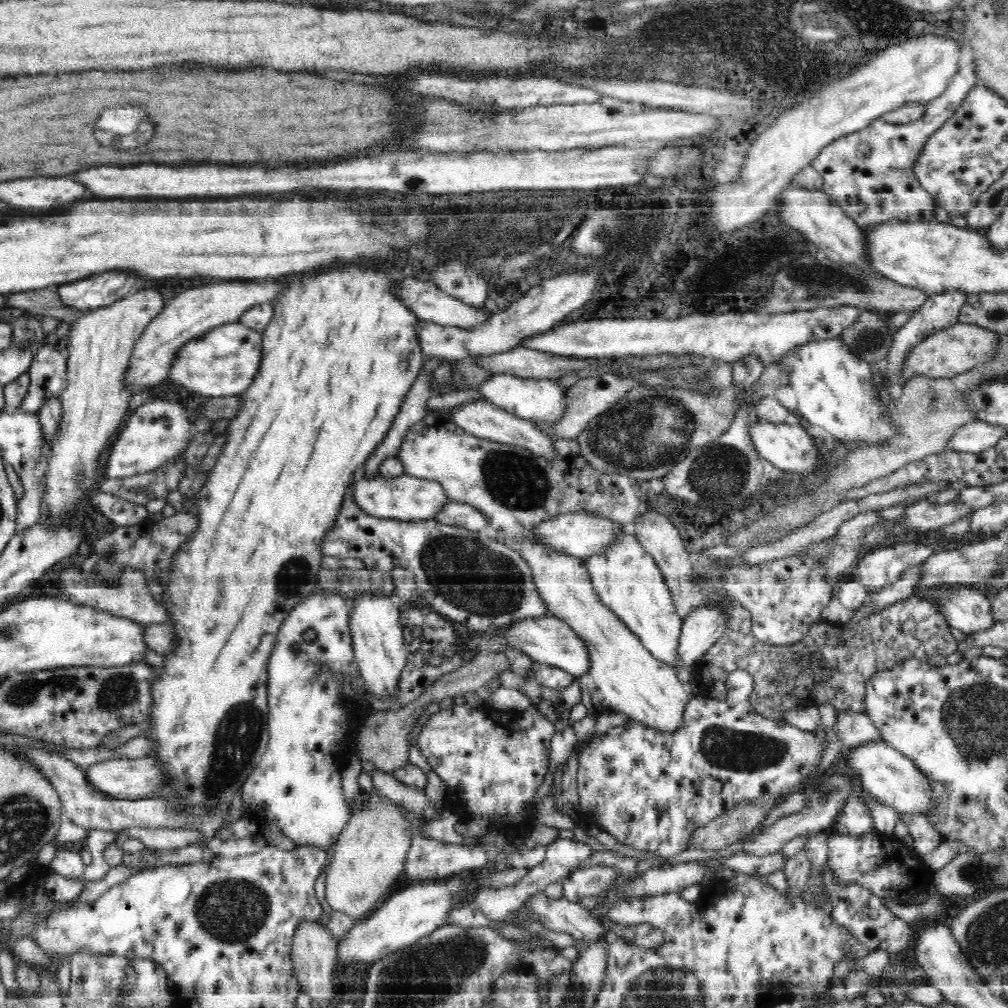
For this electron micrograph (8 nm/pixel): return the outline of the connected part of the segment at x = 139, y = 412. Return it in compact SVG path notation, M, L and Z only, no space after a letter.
M163 399L152 400L134 408L130 422L126 422L126 428L120 432L118 442L108 454L106 478L126 479L134 474L154 472L183 458L186 452L184 450L190 446L194 434L192 423L188 419L190 412L182 402Z

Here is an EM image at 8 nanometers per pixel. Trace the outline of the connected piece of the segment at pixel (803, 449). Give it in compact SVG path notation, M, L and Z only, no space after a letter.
M754 420L750 424L750 439L757 449L757 452L770 465L774 464L776 469L784 470L788 474L798 474L799 476L808 476L814 474L818 468L818 448L814 440L808 436L806 428L790 420L782 424L764 423L763 420Z

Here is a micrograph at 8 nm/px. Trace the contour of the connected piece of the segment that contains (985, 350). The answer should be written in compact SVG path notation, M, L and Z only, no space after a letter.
M959 322L954 326L938 330L921 340L920 344L914 345L903 362L903 368L900 368L900 372L896 372L896 375L899 375L901 385L908 383L908 380L915 379L917 375L932 379L956 377L962 372L972 370L980 363L992 360L999 341L997 338L996 332Z

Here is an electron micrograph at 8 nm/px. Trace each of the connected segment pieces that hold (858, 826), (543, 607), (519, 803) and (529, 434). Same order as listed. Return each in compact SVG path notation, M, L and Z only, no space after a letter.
M850 796L845 802L844 808L834 818L830 829L831 833L848 833L850 835L865 835L873 828L873 818L870 810L862 798Z
M353 488L346 492L340 514L332 529L320 542L320 553L334 558L360 558L365 568L388 572L395 566L408 568L415 582L423 591L426 602L438 613L452 622L466 622L470 631L488 634L496 628L509 628L519 624L520 620L540 619L547 615L548 605L541 597L532 576L532 568L518 550L509 544L490 539L482 532L452 527L440 521L414 521L404 523L389 519L376 519L362 513L354 498Z
M457 702L428 717L418 735L417 747L430 768L442 778L448 792L452 796L458 796L466 804L470 816L480 816L486 820L500 818L510 822L510 818L522 814L528 808L538 790L538 780L544 780L544 772L550 760L550 742L557 733L554 726L534 705L523 711L494 710L494 718L490 718L486 712L476 710L476 707Z
M473 400L460 404L460 406L452 409L448 418L452 420L452 423L460 425L460 428L463 428L468 434L477 436L477 438L528 449L530 453L536 457L542 457L548 463L557 460L556 439L548 437L542 429L536 427L533 421L517 418L516 415L509 414L509 412L501 410L501 408L497 408L488 402Z

